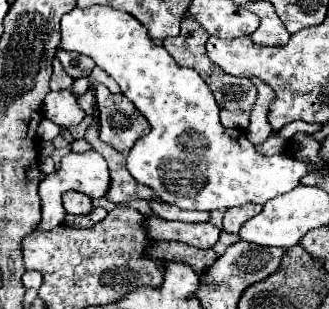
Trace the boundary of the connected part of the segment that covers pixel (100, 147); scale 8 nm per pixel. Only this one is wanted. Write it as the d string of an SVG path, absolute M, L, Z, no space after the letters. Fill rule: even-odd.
M94 109L94 121L92 125L86 129L84 133L84 139L92 145L94 151L98 151L106 163L108 163L108 169L110 169L110 189L106 193L106 199L108 201L114 201L118 205L126 205L128 201L132 199L154 199L154 191L150 191L150 187L144 187L140 185L126 169L126 157L116 151L114 147L106 145L100 135L98 135L98 111Z

